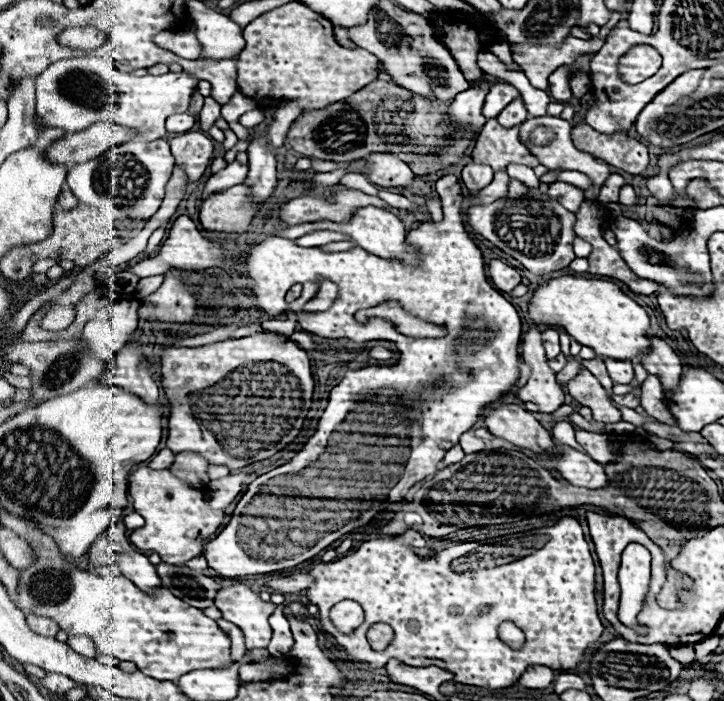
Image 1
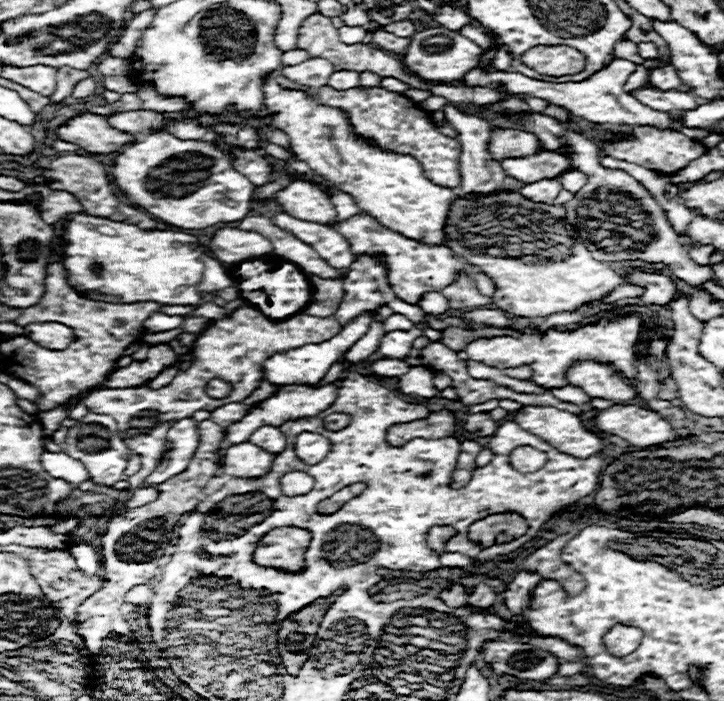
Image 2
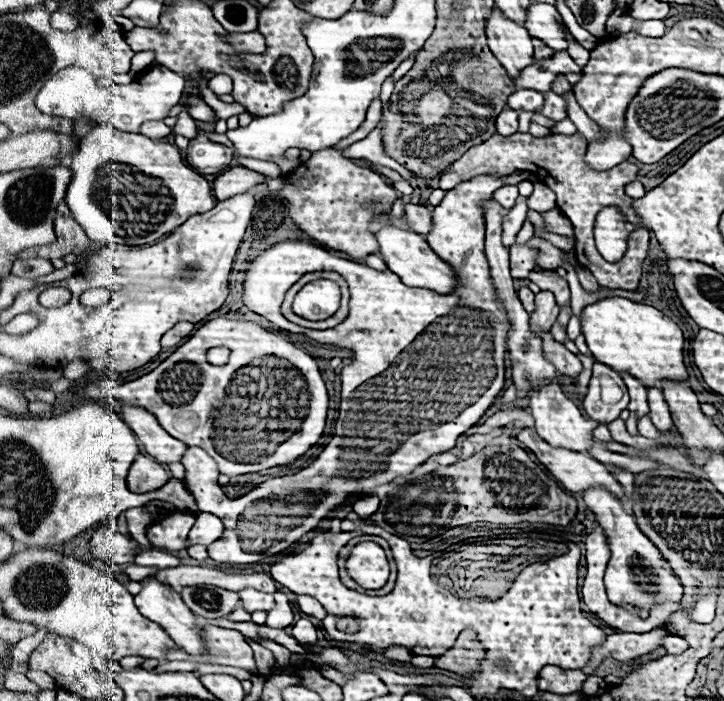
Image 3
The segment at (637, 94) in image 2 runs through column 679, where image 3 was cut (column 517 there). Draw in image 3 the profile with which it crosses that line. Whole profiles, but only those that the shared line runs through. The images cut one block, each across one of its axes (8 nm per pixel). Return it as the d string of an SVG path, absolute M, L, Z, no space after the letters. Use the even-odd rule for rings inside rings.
M516 90L514 94L510 94L508 98L508 108L514 110L532 110L536 112L542 104L544 104L544 96L536 90Z

